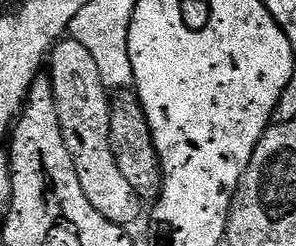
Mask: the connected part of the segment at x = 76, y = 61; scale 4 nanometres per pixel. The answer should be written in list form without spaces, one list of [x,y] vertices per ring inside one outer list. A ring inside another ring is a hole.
[[[70,36],[55,43],[49,55],[49,77],[53,84],[53,96],[57,100],[57,116],[61,120],[61,136],[65,136],[65,148],[73,156],[73,168],[77,168],[77,180],[85,191],[85,200],[113,224],[124,228],[131,225],[143,214],[145,203],[133,192],[129,180],[121,176],[113,148],[109,140],[109,112],[111,100],[107,85],[97,72],[97,60],[89,51]]]

